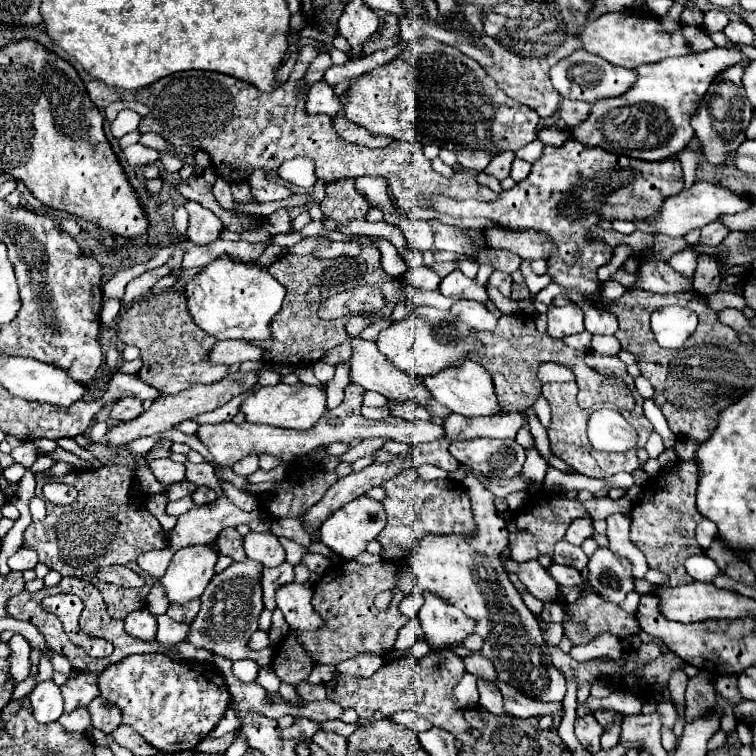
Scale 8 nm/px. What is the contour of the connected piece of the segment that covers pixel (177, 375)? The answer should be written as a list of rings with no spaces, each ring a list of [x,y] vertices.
[[[162,291],[160,295],[150,295],[150,297],[134,301],[122,313],[122,317],[118,321],[118,327],[116,327],[116,335],[124,345],[134,345],[134,347],[140,349],[142,369],[138,371],[138,377],[146,385],[158,389],[162,395],[180,393],[180,391],[184,391],[184,389],[188,389],[196,383],[214,383],[214,381],[220,381],[228,375],[228,365],[216,365],[208,359],[208,353],[216,345],[216,339],[212,339],[210,335],[204,335],[204,331],[200,331],[196,325],[192,325],[192,317],[188,315],[184,293]]]

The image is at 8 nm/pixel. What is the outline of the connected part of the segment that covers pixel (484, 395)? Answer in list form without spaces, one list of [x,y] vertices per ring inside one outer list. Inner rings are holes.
[[[466,359],[460,369],[450,367],[450,371],[442,371],[438,375],[424,377],[422,383],[434,395],[434,399],[440,401],[444,407],[448,407],[452,413],[458,413],[458,415],[464,415],[464,417],[500,415],[502,413],[502,407],[498,405],[498,399],[496,399],[496,393],[494,393],[494,387],[492,387],[492,379],[490,379],[488,371],[484,371],[484,367],[476,361]]]

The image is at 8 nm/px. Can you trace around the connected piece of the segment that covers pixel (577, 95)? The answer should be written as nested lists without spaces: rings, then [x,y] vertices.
[[[584,49],[574,51],[570,57],[556,63],[556,67],[552,67],[552,71],[550,71],[552,85],[556,87],[556,91],[562,97],[580,99],[580,101],[586,101],[586,103],[624,95],[624,91],[628,91],[636,83],[636,75],[638,75],[636,69],[616,67],[616,65],[608,63],[606,59],[600,59],[596,55],[588,55],[588,51],[584,51]]]

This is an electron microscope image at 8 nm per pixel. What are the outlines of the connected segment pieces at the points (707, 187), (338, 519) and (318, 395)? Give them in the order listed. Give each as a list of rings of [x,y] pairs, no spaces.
[[[694,183],[688,191],[682,191],[674,197],[668,197],[664,201],[664,205],[660,207],[660,211],[656,215],[652,215],[652,227],[656,233],[664,233],[668,237],[684,237],[688,231],[692,229],[700,229],[706,223],[712,223],[716,219],[720,219],[722,215],[734,215],[744,211],[746,207],[750,207],[752,201],[744,199],[732,191],[728,191],[722,185],[714,185],[714,183]]]
[[[362,495],[350,503],[346,503],[344,507],[340,507],[338,511],[334,511],[320,527],[320,539],[324,545],[328,545],[336,555],[340,555],[342,559],[350,561],[356,559],[366,545],[376,539],[380,535],[380,531],[386,527],[386,515],[384,509],[378,501]]]
[[[274,385],[274,387],[258,387],[252,395],[248,395],[240,411],[246,415],[248,423],[266,423],[274,427],[284,427],[284,429],[308,429],[314,427],[320,415],[326,411],[326,393],[318,387],[312,385]]]

